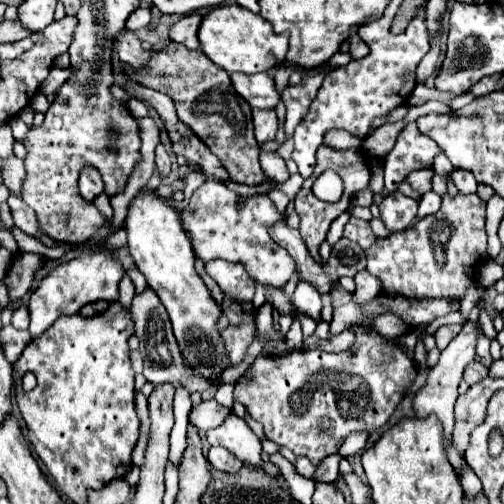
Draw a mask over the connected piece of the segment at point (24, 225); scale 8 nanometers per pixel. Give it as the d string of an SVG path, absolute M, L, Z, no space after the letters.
M10 193L8 207L12 211L12 219L14 219L14 225L18 229L22 229L28 235L38 235L40 233L40 227L36 225L36 215L32 213L32 209L28 209L28 205L24 205L20 195Z

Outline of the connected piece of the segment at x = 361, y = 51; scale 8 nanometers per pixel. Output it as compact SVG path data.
M352 35L350 37L350 53L352 53L352 59L366 57L368 55L368 45L358 35Z

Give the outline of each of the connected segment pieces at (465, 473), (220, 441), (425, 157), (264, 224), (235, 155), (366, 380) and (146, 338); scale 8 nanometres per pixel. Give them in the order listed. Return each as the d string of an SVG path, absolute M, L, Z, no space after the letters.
M468 321L462 331L452 339L452 343L442 351L438 363L430 369L428 373L428 379L426 379L426 385L414 395L412 399L412 405L414 405L414 413L418 419L426 419L428 415L436 415L444 427L444 449L446 449L446 455L448 455L448 461L462 471L462 487L466 489L466 495L468 497L476 497L476 493L482 489L482 483L480 479L476 477L476 473L464 463L464 459L460 457L458 449L452 445L452 429L454 429L454 403L458 399L458 383L462 379L462 373L464 373L464 367L468 363L474 361L476 357L476 335L478 335L478 329Z
M230 413L216 429L206 431L206 439L210 445L222 445L230 449L236 457L240 457L240 461L262 467L269 475L279 474L277 466L260 459L261 440L236 413Z
M408 123L390 151L390 157L386 157L384 163L384 183L386 191L394 193L398 191L400 183L406 179L406 175L414 169L428 169L434 163L434 157L442 153L442 149L436 145L434 139L420 133L416 129L416 123Z
M208 175L204 185L200 185L194 191L190 203L182 211L182 223L184 229L190 231L194 253L204 263L218 257L232 263L242 263L246 273L256 283L282 289L292 275L292 257L284 247L276 245L268 235L268 227L278 219L280 213L276 211L268 195L240 197L234 191L230 191L222 179L212 175Z
M172 43L162 53L154 55L150 67L142 73L136 75L132 69L126 69L126 73L136 83L166 93L174 101L178 117L210 147L210 151L218 151L220 161L236 183L258 185L264 181L258 163L260 145L256 143L252 131L252 107L234 91L230 75L208 61L202 49L192 51L184 45Z
M376 333L358 337L356 343L340 355L340 363L344 369L342 373L338 373L338 353L326 353L320 349L300 349L282 357L260 355L254 361L254 365L246 371L248 379L238 379L234 399L240 401L248 409L248 413L264 425L264 435L270 441L288 447L294 455L304 455L314 465L318 465L324 457L334 455L350 433L364 429L372 433L386 425L396 405L400 403L404 389L410 387L410 383L416 377L414 361L396 343L390 343L388 339Z
M146 287L142 293L138 293L132 299L132 315L134 315L134 323L136 323L136 337L140 339L140 355L144 359L144 377L148 383L158 385L158 383L172 383L174 387L186 387L190 389L190 393L194 391L204 391L204 379L200 377L192 377L186 375L188 371L184 369L184 359L180 357L174 333L172 333L172 325L168 321L168 313L164 309L164 305L160 303L160 299L156 297L156 293Z

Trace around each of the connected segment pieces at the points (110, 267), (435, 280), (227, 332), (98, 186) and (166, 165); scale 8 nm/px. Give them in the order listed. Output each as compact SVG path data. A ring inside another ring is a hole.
M100 251L100 253L82 253L80 257L58 265L50 275L46 275L38 289L32 293L30 297L30 335L38 337L40 333L44 333L60 315L74 315L80 311L80 307L84 307L86 303L94 303L94 301L114 301L118 299L118 283L124 277L124 269L122 263Z
M442 195L442 207L432 217L424 217L414 229L392 233L386 239L378 239L366 255L366 269L380 277L386 293L402 293L406 297L462 297L466 289L476 283L472 275L484 261L486 249L486 203L474 195L450 197Z
M244 313L240 325L228 325L222 331L222 337L224 337L224 343L226 343L228 357L230 357L232 365L238 365L244 359L246 349L254 339L254 333L256 333L256 323L254 323L252 313Z
M92 167L82 169L80 179L78 179L78 185L80 185L80 195L82 195L86 201L92 201L96 195L100 195L100 193L104 191L102 177L100 177L100 173L96 173L96 169L92 169Z
M164 145L156 147L156 169L158 169L162 179L166 179L170 173L170 155L168 155L168 149Z

